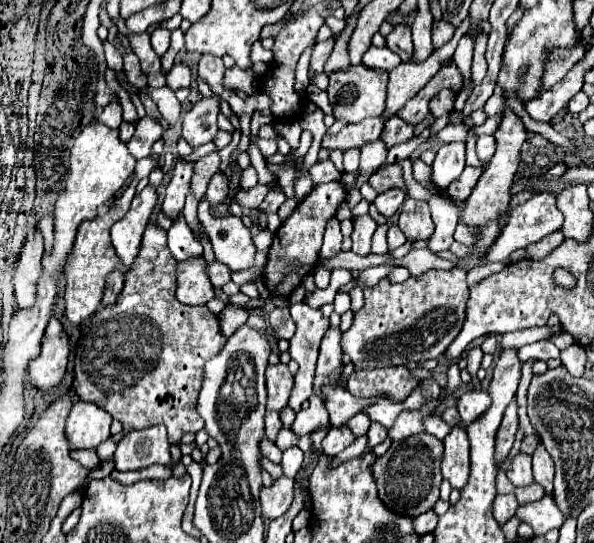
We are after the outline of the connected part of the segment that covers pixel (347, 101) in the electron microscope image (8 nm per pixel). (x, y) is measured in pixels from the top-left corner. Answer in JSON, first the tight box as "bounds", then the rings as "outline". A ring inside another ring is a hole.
{"bounds":[328,64,388,124],"outline":[[[364,64],[350,66],[344,72],[330,74],[328,96],[330,96],[332,110],[334,110],[334,118],[336,120],[344,118],[348,124],[358,124],[364,118],[380,116],[384,112],[384,104],[386,104],[386,88],[388,88],[388,72],[368,68]]]}

